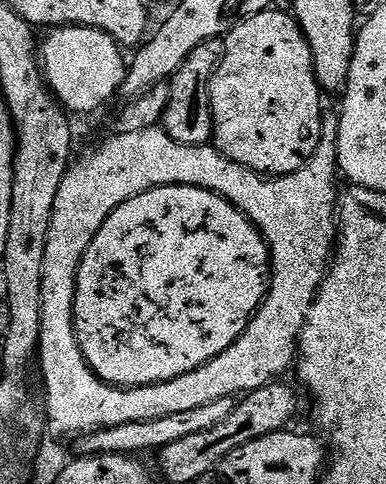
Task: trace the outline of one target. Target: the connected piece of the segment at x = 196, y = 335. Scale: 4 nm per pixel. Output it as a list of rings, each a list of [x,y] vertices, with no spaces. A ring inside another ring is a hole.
[[[161,185],[159,189],[149,189],[147,193],[120,203],[120,207],[116,207],[116,211],[112,211],[112,215],[104,219],[104,227],[96,231],[96,239],[92,239],[78,272],[74,300],[74,333],[78,336],[82,358],[102,381],[119,387],[164,383],[186,375],[196,367],[207,365],[209,361],[216,359],[216,355],[228,351],[228,347],[232,347],[232,343],[236,343],[236,339],[244,335],[248,323],[258,313],[269,289],[270,249],[262,238],[262,232],[231,201],[224,199],[219,193],[200,187]]]

